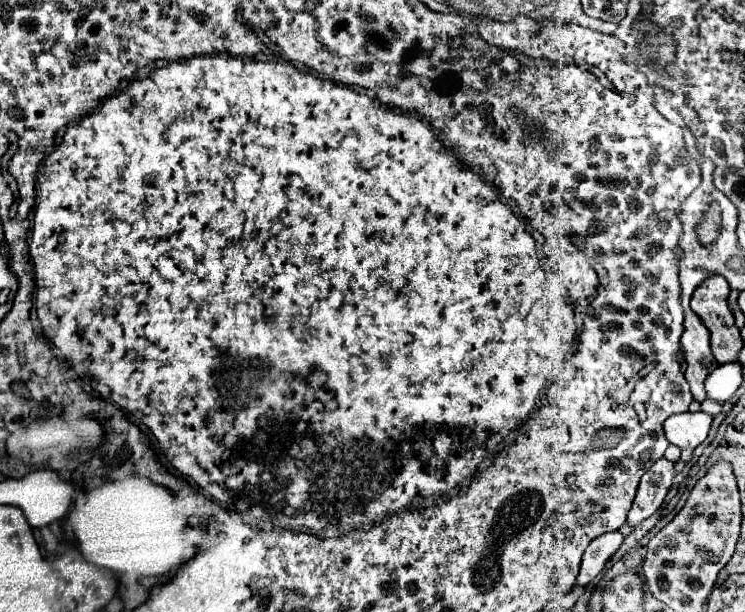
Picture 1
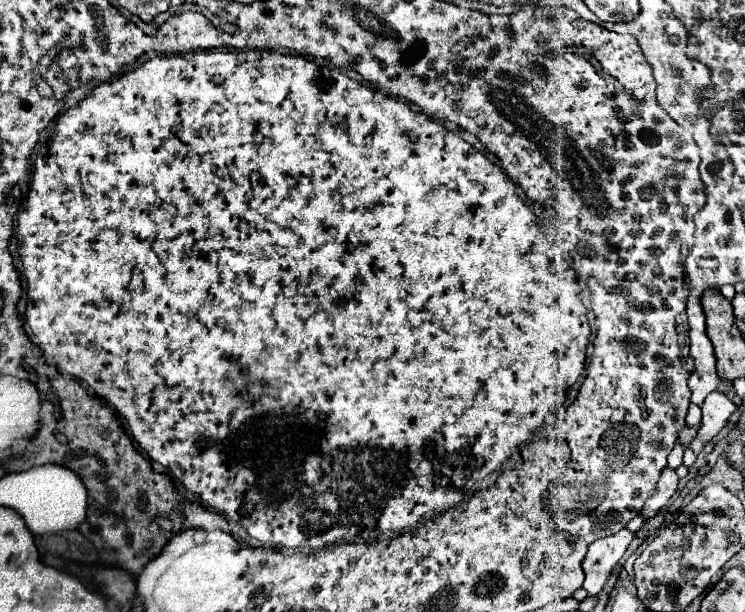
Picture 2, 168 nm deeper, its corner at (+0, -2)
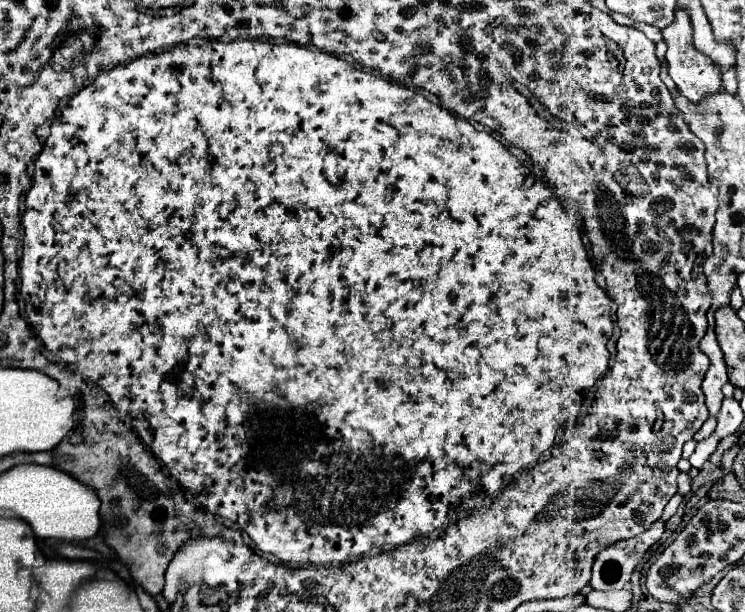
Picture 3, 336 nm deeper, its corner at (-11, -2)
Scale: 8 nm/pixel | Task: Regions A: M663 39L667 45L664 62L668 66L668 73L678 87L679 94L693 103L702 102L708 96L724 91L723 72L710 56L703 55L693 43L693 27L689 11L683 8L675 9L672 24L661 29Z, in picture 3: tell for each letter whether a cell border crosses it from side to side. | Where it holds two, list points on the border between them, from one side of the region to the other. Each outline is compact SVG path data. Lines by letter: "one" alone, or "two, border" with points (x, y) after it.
A: one

